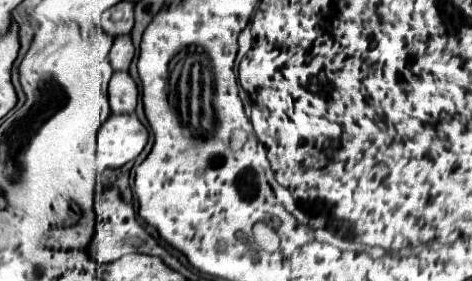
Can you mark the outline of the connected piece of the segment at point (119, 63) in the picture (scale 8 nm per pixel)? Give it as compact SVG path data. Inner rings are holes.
M121 35L115 39L115 43L111 47L109 63L115 71L127 71L133 55L135 55L135 47L131 41L131 35Z

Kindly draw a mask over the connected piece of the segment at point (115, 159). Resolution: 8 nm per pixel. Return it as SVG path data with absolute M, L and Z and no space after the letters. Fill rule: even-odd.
M135 113L111 115L99 129L99 147L97 147L99 167L115 169L129 161L135 161L137 155L147 145L147 139L149 131L137 119Z

